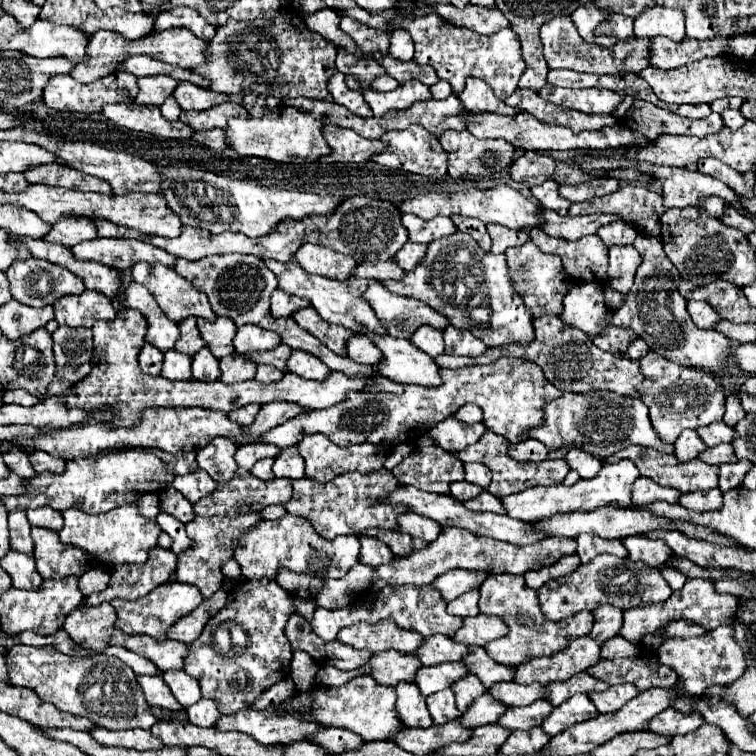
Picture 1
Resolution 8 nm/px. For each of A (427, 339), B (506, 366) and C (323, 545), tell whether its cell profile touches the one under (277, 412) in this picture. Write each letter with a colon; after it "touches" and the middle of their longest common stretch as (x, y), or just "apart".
A: apart
B: touches (280, 423)
C: apart

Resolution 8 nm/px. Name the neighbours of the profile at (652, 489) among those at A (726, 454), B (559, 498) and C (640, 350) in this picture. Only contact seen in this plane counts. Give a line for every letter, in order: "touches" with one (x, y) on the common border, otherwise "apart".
A: apart
B: touches (631, 489)
C: apart

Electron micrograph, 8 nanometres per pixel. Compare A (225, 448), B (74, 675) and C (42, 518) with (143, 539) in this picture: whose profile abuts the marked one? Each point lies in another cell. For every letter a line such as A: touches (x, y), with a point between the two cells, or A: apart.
A: apart
B: apart
C: touches (63, 521)

